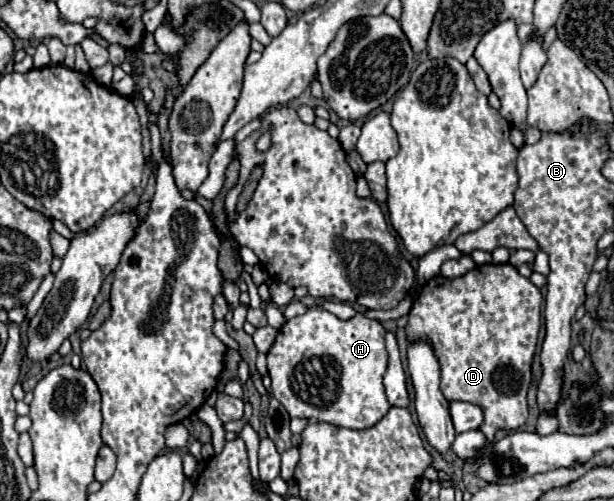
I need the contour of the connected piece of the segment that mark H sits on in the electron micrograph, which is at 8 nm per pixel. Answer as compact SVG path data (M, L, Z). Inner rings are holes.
M321 307L289 319L267 353L273 395L291 417L327 421L347 429L373 427L389 409L383 375L389 365L385 329L363 313L341 321Z

